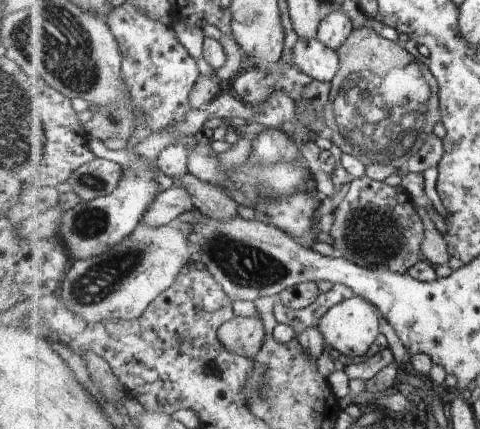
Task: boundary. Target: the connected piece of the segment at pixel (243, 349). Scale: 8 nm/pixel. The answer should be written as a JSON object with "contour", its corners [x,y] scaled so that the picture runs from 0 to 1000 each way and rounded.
{"contour":[[[488,739],[458,765],[456,788],[477,821],[529,837],[546,818],[552,793],[548,746]]]}

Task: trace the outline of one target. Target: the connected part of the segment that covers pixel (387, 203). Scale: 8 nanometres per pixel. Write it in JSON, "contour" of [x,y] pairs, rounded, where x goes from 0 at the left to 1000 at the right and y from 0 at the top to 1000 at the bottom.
{"contour":[[[769,406],[752,417],[738,417],[727,429],[725,452],[696,497],[696,524],[685,541],[698,559],[694,573],[698,594],[735,611],[748,622],[804,625],[831,636],[850,636],[867,613],[885,606],[877,587],[877,564],[885,559],[885,531],[865,490],[869,485],[865,485],[856,457],[833,431],[829,436],[810,434],[806,424],[779,420]]]}

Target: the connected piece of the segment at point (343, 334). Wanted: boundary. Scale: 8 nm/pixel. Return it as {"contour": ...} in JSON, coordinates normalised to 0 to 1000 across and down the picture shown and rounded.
{"contour":[[[738,688],[733,695],[694,713],[660,760],[681,811],[700,816],[706,828],[731,834],[735,844],[760,839],[765,816],[773,802],[785,793],[794,779],[794,751],[790,751],[790,727],[781,723],[781,711],[760,695]]]}

